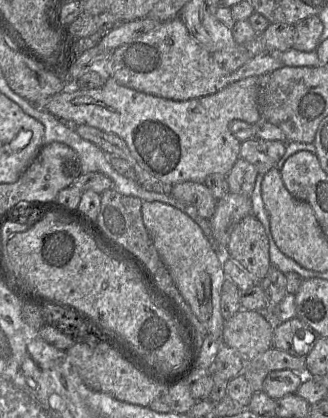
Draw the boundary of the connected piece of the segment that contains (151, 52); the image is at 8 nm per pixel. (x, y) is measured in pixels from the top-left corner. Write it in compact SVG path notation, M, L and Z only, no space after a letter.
M176 17L160 23L153 30L119 46L112 52L111 77L120 85L145 94L185 101L214 94L230 83L281 68L283 63L276 54L261 53L253 57L233 73L223 70L189 33L184 22Z

